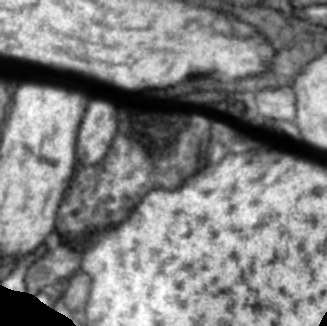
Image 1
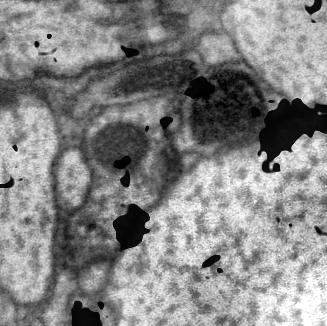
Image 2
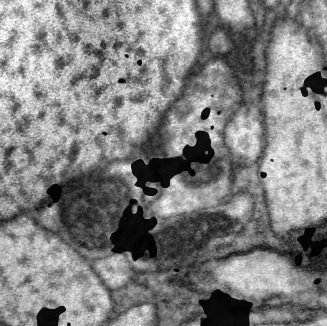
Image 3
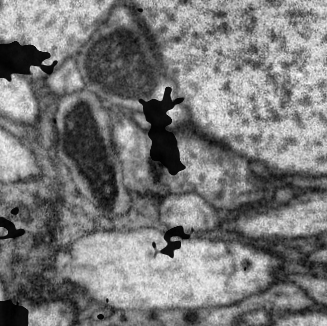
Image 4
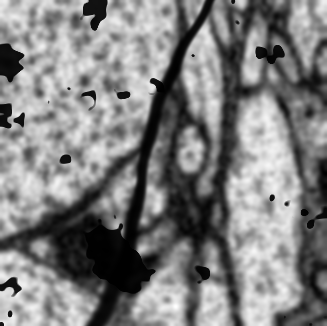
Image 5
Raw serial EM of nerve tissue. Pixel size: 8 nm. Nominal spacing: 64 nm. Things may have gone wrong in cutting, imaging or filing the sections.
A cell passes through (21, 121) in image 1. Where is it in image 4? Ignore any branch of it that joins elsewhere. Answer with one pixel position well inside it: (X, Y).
(152, 270)

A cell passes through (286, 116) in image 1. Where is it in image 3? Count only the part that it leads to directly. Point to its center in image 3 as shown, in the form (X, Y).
(115, 271)

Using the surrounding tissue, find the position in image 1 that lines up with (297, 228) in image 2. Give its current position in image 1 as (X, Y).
(296, 255)

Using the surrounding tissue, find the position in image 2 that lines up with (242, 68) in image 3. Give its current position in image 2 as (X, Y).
(74, 242)

